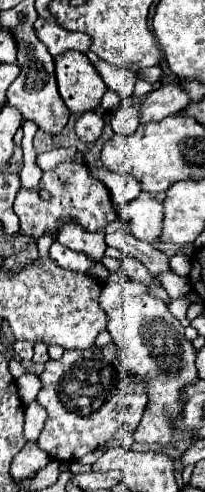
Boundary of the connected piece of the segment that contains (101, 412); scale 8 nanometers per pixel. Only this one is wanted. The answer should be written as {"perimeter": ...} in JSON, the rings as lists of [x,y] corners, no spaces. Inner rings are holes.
{"perimeter":[[[114,343],[82,351],[64,351],[58,361],[50,359],[44,365],[40,381],[42,389],[36,401],[46,409],[48,417],[38,437],[38,447],[62,463],[76,461],[106,445],[120,427],[132,433],[148,401],[146,385],[122,369]]]}

